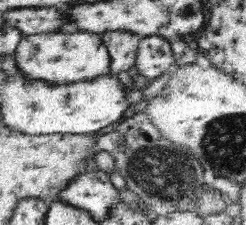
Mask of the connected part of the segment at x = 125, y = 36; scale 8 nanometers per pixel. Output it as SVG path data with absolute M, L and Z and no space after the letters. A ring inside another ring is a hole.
M104 30L101 39L108 51L109 70L118 74L127 74L134 70L141 35L120 30Z

